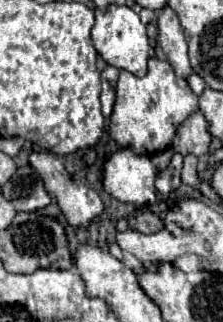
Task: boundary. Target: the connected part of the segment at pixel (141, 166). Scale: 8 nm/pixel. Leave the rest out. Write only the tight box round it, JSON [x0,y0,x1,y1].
[103,149,155,205]

